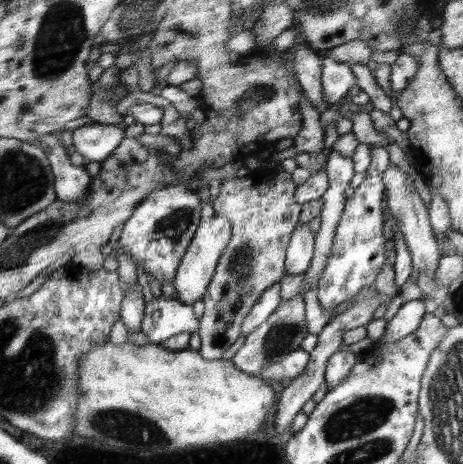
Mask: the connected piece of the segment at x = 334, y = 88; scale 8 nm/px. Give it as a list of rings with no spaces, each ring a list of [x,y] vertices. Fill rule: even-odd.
[[[323,56],[321,80],[323,94],[329,105],[339,102],[358,83],[348,64],[338,63],[335,59]]]

